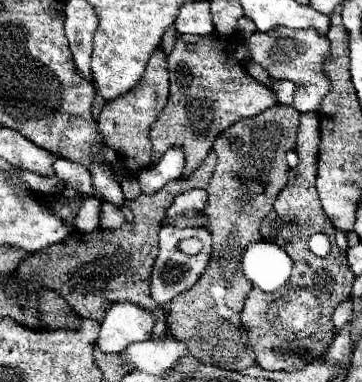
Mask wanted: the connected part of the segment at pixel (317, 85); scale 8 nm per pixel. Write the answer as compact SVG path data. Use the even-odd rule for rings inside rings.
M276 26L268 32L254 32L248 36L250 58L268 70L272 78L286 78L296 84L292 106L300 112L320 112L324 96L330 92L330 80L324 74L324 64L330 58L330 40L320 36L314 28L292 30L284 26Z

